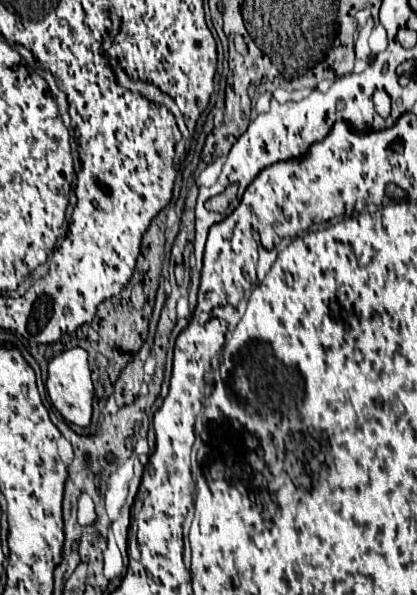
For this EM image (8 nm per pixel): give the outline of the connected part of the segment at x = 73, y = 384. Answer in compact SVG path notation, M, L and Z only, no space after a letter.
M73 347L69 351L63 351L49 363L49 375L47 375L47 393L57 407L57 411L71 423L87 427L91 423L91 403L93 403L93 385L89 377L87 367L87 351L83 347Z

